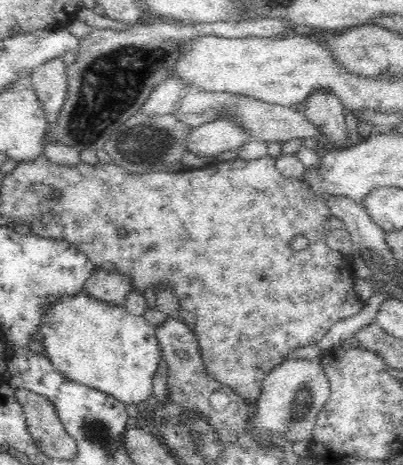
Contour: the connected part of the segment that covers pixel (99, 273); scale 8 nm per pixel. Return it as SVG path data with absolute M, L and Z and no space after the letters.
M109 267L98 268L86 280L83 290L96 300L124 305L126 297L132 292L131 278Z

